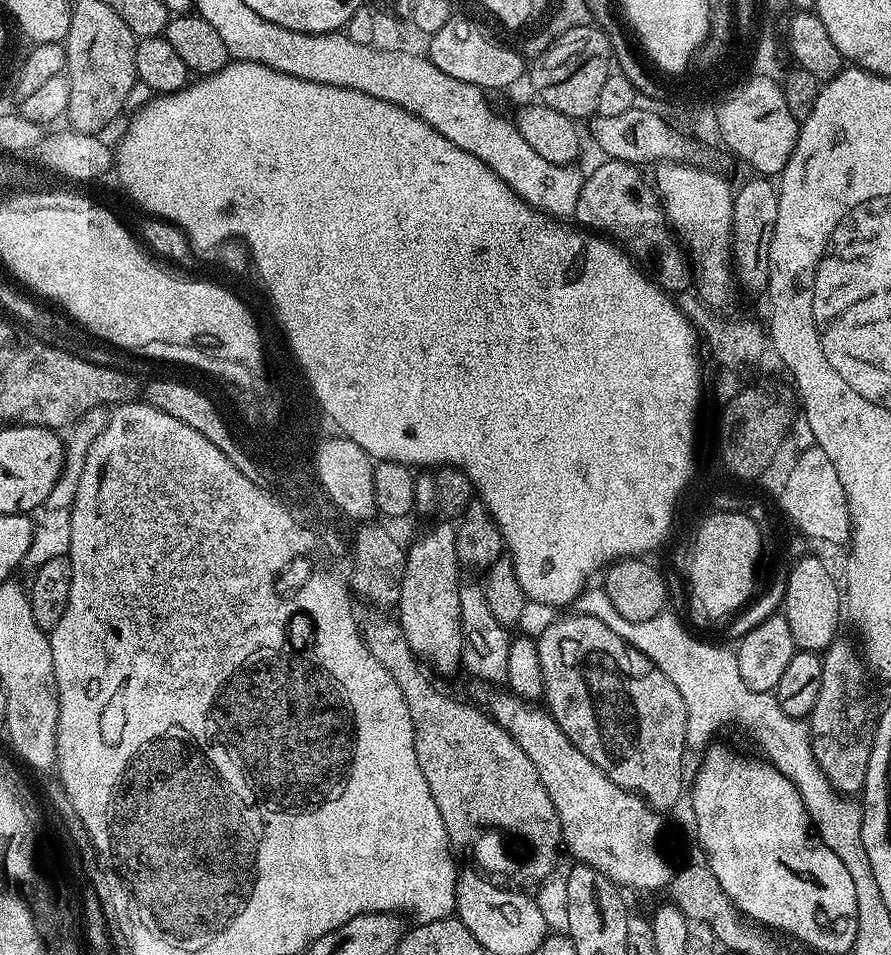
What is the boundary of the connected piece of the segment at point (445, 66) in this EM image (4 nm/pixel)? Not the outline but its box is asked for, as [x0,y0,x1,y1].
[427,15,526,90]

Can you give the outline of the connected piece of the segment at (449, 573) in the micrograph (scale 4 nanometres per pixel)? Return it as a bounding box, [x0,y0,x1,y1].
[394,523,464,676]

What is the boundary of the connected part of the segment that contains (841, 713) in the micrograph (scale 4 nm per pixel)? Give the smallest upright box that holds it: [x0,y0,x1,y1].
[807,638,874,794]

